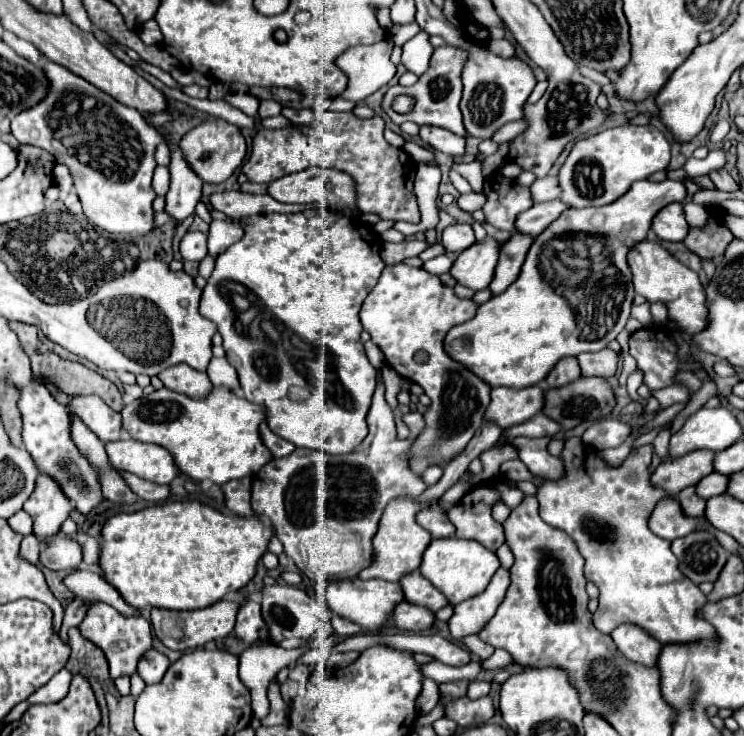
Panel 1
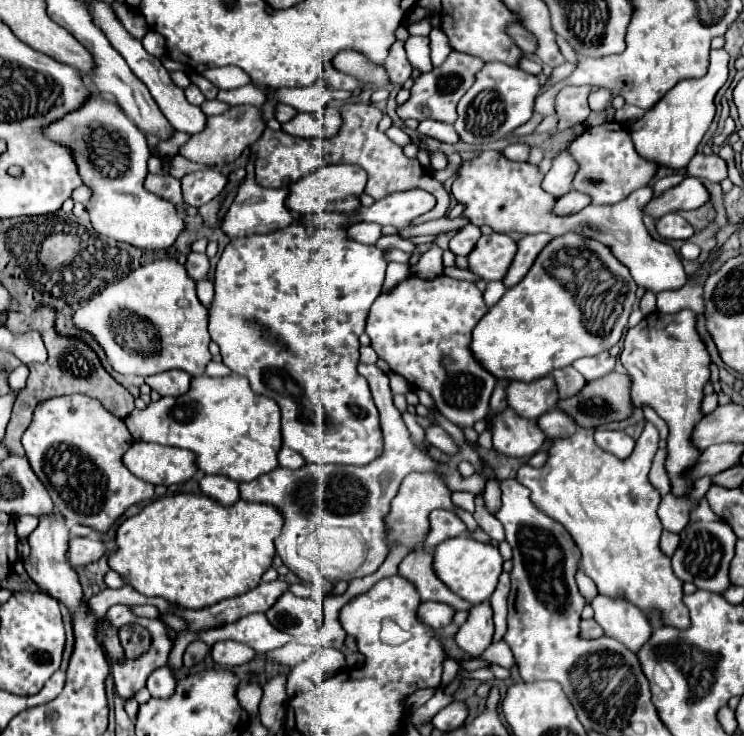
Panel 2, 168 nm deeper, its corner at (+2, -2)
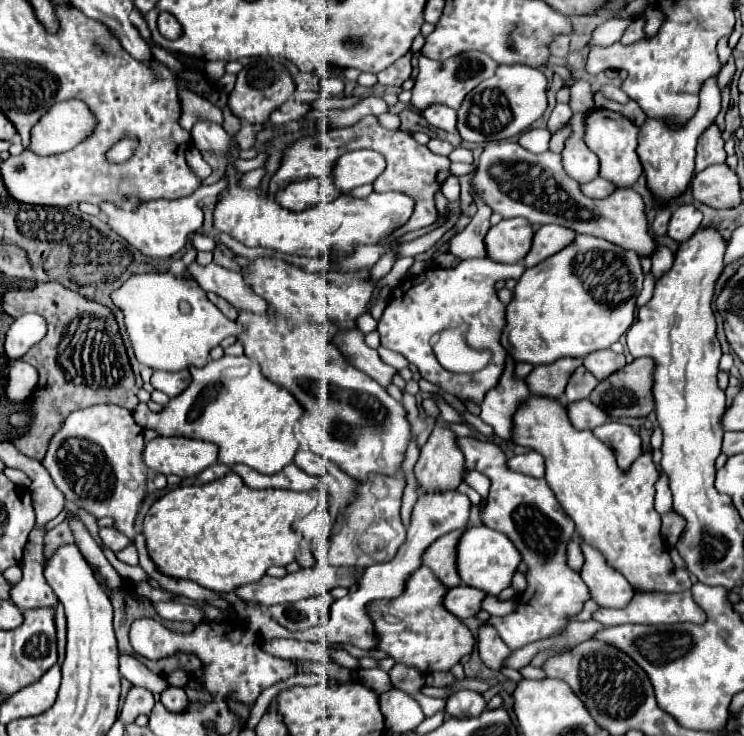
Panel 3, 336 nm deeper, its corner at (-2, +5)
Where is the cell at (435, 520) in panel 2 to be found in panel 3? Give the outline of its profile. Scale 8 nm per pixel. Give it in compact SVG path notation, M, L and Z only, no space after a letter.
M451 490L451 492L429 492L419 496L419 500L413 506L413 514L411 514L411 524L407 528L407 540L405 544L399 548L397 556L389 562L383 564L373 564L369 568L365 568L357 590L349 592L345 598L335 600L331 606L331 618L323 628L317 628L317 634L321 636L321 640L327 642L339 642L339 644L353 644L361 650L375 650L377 648L377 638L375 638L375 630L373 630L373 620L369 614L369 604L375 600L393 600L399 598L405 590L405 582L409 580L409 576L421 568L421 556L423 552L443 534L457 530L457 528L465 528L467 520L469 520L469 510L471 510L471 502L465 494L461 494L459 490Z

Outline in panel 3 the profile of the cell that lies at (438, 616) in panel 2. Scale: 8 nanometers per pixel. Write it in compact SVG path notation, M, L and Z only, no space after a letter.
M455 586L445 596L445 608L453 612L457 618L465 620L469 616L477 616L485 596L487 594L483 590L471 586Z

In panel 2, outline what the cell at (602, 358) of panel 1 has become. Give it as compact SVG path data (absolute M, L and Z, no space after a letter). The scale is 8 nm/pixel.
M599 353L595 357L585 357L585 359L577 359L573 363L573 367L587 379L601 379L607 373L611 373L615 369L615 357L611 357L609 353Z

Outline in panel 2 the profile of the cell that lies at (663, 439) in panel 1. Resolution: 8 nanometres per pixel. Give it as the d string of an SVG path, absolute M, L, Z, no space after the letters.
M657 451L657 455L653 457L651 473L649 473L651 483L661 491L661 495L671 491L671 481L669 481L667 469L665 469L665 459L667 459L667 451Z

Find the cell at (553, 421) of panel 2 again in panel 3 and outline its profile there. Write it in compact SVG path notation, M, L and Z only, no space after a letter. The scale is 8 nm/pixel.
M579 400L567 404L567 414L571 424L579 430L593 430L609 420L609 416L599 406L593 406L591 400Z

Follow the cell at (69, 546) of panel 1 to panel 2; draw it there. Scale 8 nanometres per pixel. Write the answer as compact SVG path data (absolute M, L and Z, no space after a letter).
M73 537L73 539L69 539L67 557L69 557L71 567L93 563L103 553L105 553L105 545L99 539L91 539L91 537Z

